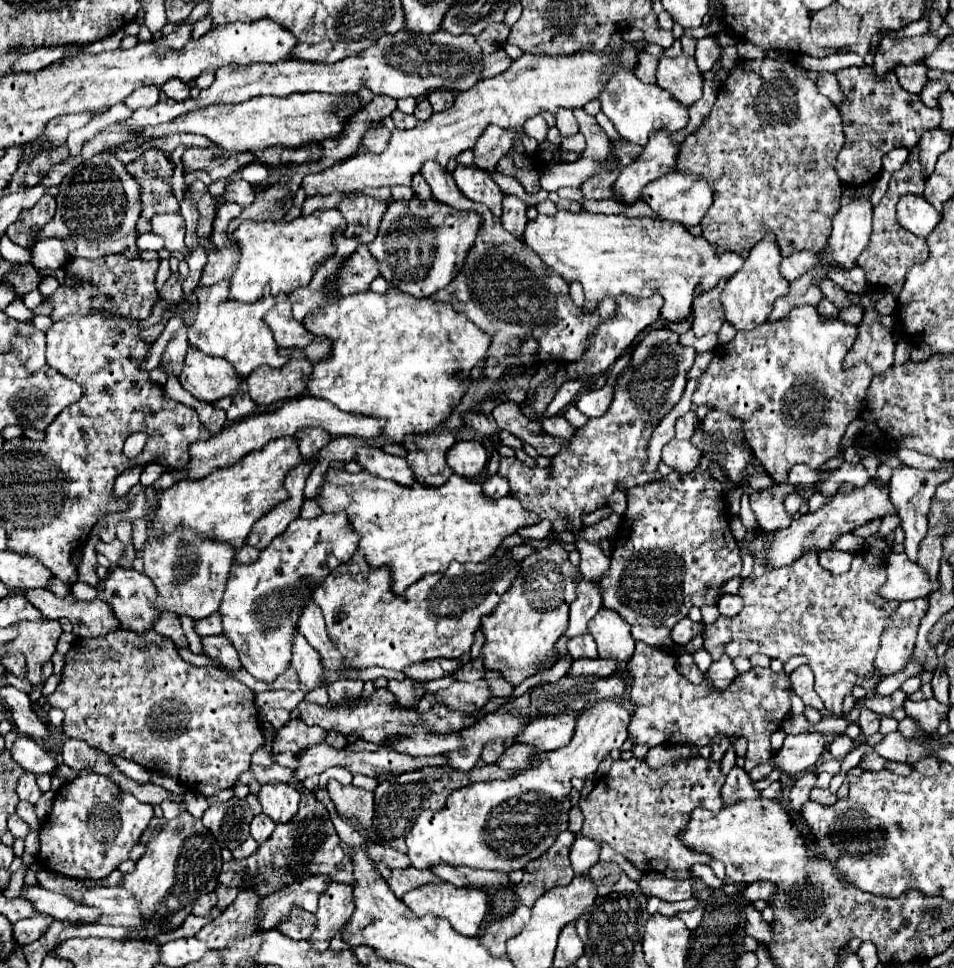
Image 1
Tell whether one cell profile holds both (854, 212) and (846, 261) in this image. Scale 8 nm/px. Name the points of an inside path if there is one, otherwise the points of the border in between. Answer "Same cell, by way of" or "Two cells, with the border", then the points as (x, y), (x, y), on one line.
Same cell, by way of (855, 238)

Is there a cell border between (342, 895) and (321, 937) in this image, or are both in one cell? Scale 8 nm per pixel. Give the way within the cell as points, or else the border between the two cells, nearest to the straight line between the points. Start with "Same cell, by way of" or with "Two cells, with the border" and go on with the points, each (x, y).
Same cell, by way of (330, 924)

